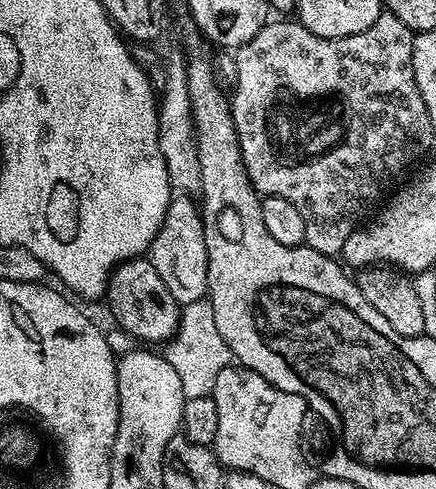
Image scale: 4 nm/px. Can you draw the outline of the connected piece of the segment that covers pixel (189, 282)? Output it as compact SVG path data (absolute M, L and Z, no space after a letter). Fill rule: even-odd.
M182 193L172 198L165 213L165 221L161 221L161 229L157 229L157 237L153 237L149 248L153 269L157 269L161 281L165 281L169 293L173 293L180 305L195 303L207 293L209 257L205 249L203 212L200 204L193 200L190 194Z

